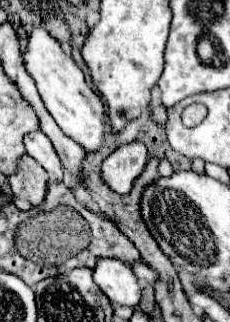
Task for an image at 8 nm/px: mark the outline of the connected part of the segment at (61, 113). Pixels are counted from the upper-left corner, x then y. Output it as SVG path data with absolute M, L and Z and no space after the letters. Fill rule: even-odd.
M42 27L34 29L28 39L28 49L22 53L24 65L28 73L34 77L38 93L58 123L58 127L72 137L76 143L80 143L88 153L98 151L104 145L104 103L100 95L94 93L94 89L86 83L82 69L76 65L74 59L66 55L62 45Z

